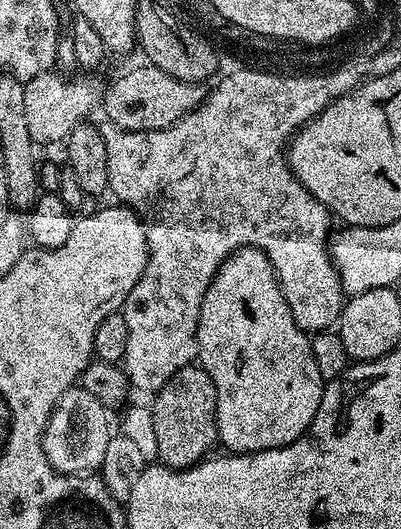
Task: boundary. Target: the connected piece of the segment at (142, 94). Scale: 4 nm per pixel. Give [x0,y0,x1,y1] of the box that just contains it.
[102,63,206,132]

